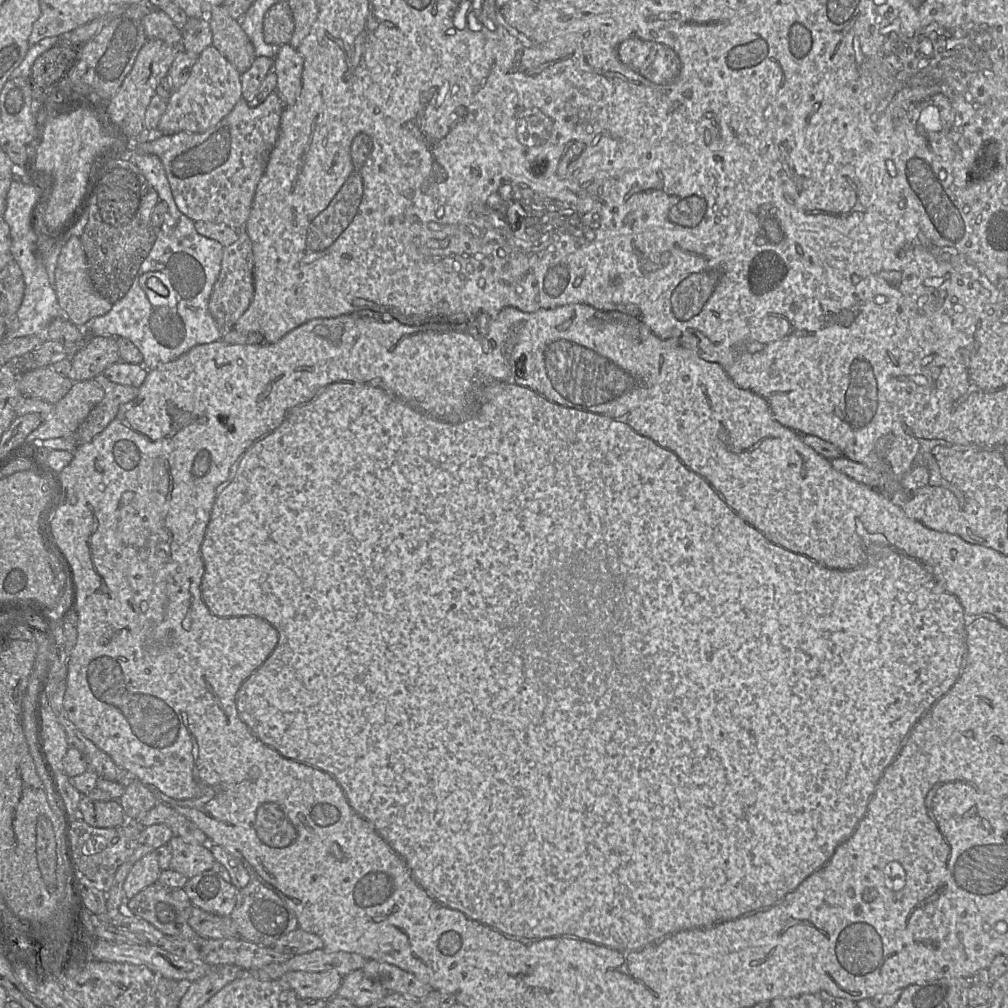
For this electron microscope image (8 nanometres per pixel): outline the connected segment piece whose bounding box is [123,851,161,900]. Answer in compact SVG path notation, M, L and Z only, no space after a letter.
M155 851L139 859L129 871L124 885L126 899L131 899L138 892L158 881L161 869Z

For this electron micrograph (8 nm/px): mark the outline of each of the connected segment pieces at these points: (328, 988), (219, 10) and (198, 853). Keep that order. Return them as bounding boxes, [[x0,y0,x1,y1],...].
[[279,971,342,1000],[206,5,256,74],[168,836,216,879]]

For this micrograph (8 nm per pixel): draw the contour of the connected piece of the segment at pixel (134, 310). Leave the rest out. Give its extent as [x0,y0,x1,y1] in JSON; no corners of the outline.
[83,151,224,371]

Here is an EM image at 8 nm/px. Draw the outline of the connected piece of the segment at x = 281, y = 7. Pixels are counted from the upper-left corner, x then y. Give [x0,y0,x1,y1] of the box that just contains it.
[263,1,295,47]

